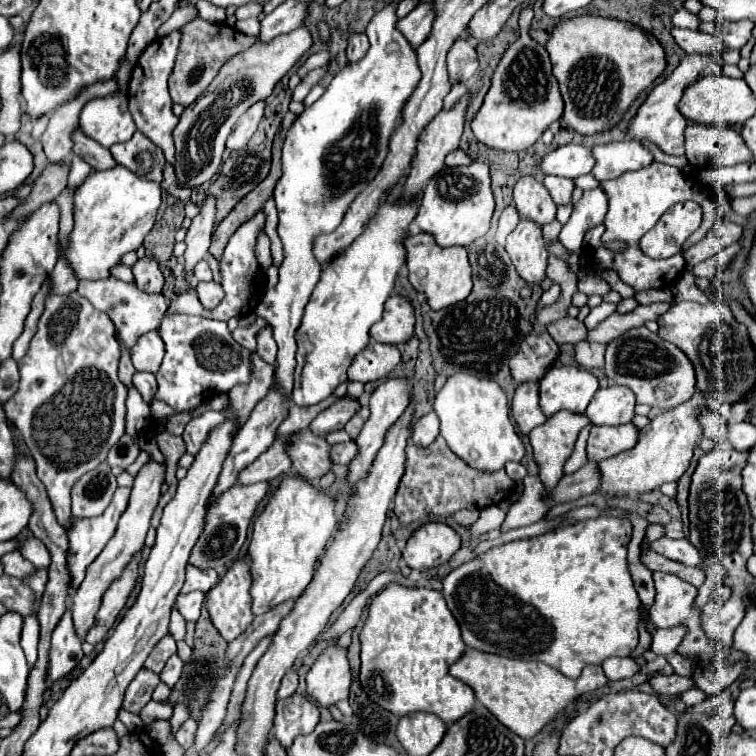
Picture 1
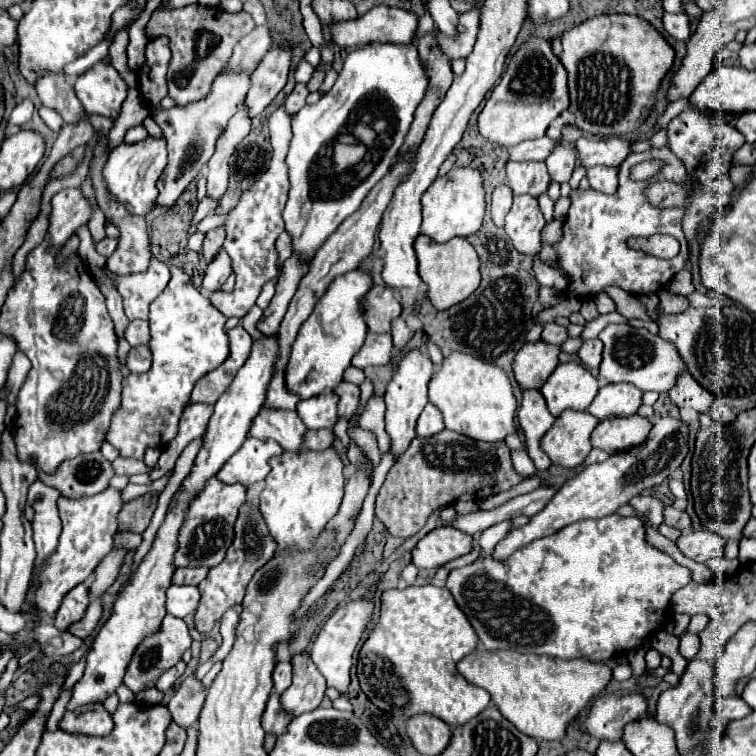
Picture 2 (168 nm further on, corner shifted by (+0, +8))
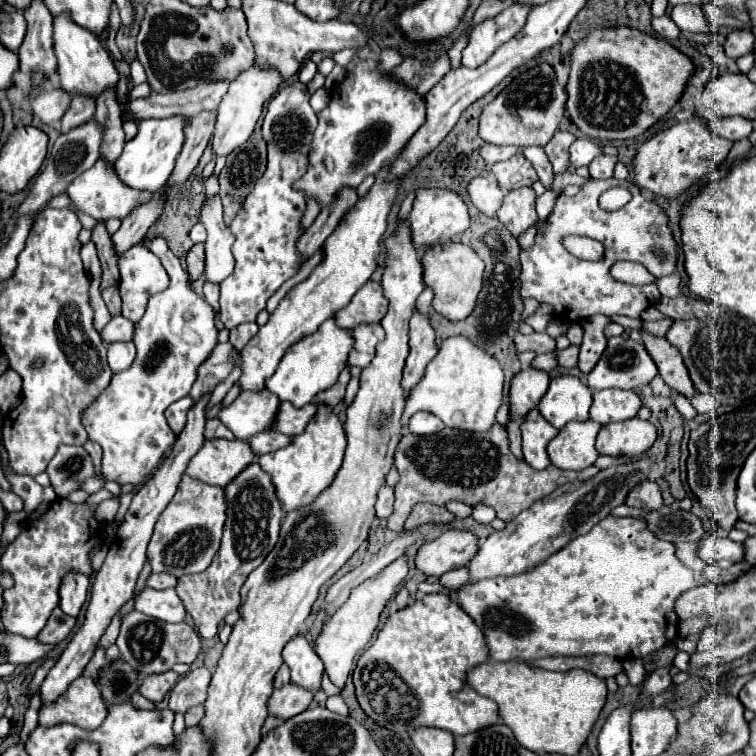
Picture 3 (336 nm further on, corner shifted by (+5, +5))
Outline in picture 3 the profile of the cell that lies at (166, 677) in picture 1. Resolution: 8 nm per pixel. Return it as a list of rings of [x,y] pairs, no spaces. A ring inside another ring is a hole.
[[[165,671],[145,677],[141,683],[141,695],[153,703],[159,703],[171,691],[173,683],[177,683],[177,677],[179,675],[175,671]]]

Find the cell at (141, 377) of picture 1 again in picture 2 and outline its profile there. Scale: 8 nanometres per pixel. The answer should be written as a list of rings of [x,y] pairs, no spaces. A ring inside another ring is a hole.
[[[148,346],[130,350],[130,354],[128,354],[128,370],[132,374],[144,374],[144,372],[150,370],[150,366],[152,366],[152,352],[150,352]]]

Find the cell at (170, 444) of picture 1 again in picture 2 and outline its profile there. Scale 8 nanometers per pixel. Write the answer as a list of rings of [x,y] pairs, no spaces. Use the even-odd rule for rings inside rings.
[[[148,492],[140,498],[124,502],[118,522],[120,522],[120,532],[144,532],[152,520],[152,514],[158,504],[158,492]]]

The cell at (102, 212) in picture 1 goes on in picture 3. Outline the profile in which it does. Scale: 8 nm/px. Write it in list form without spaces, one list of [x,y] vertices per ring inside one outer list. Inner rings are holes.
[[[175,115],[169,119],[145,119],[139,123],[139,133],[125,143],[121,157],[117,159],[117,175],[129,183],[129,187],[159,191],[175,167],[175,159],[185,143],[187,117]]]

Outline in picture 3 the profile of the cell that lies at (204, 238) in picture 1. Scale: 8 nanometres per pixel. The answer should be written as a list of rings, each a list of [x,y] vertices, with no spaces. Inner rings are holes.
[[[253,65],[251,69],[243,71],[231,85],[229,91],[225,93],[219,109],[217,109],[217,125],[215,125],[215,135],[213,135],[213,151],[215,157],[221,153],[231,153],[235,147],[245,143],[249,135],[255,129],[255,123],[261,115],[263,103],[271,99],[271,95],[283,85],[281,73],[275,67],[259,67]]]

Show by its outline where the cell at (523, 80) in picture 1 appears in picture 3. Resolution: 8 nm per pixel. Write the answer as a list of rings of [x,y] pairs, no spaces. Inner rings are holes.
[[[547,63],[533,67],[519,75],[497,95],[493,103],[483,109],[479,119],[479,137],[493,145],[515,145],[519,149],[531,145],[545,147],[565,115],[565,101],[567,93],[557,83],[553,67]]]

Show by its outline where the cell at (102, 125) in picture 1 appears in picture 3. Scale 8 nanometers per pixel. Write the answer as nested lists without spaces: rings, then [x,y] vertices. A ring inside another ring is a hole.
[[[57,15],[53,19],[53,47],[57,55],[57,75],[61,79],[61,87],[69,93],[81,93],[81,95],[99,95],[107,87],[115,87],[119,73],[109,59],[107,51],[101,47],[95,33],[91,33],[85,27],[77,27],[77,23],[65,15]]]

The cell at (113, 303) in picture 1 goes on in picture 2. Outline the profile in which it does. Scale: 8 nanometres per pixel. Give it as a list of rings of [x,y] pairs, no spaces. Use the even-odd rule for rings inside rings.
[[[152,258],[152,264],[142,274],[120,276],[106,268],[106,278],[110,278],[112,286],[122,294],[124,312],[128,320],[148,320],[148,306],[162,294],[166,284],[170,282],[170,270],[166,264]]]

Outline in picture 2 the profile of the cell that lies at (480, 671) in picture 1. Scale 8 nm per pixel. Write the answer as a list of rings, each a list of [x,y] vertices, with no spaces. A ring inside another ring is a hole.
[[[478,648],[458,662],[458,672],[474,686],[488,690],[494,706],[520,732],[540,740],[564,736],[568,722],[594,698],[612,678],[612,670],[602,662],[560,660],[548,656],[530,656],[518,652],[490,652]]]

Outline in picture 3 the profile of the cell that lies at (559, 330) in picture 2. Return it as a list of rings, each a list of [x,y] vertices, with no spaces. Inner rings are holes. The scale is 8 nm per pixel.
[[[531,333],[531,335],[515,335],[513,337],[517,353],[533,351],[533,353],[551,353],[555,351],[555,341],[547,333]]]

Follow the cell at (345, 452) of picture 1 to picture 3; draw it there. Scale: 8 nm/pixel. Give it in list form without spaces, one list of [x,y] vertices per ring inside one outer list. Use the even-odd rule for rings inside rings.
[[[261,431],[257,435],[253,435],[253,439],[249,437],[247,443],[253,449],[255,455],[263,455],[263,453],[273,453],[281,447],[285,447],[291,441],[291,437],[275,433],[275,431]]]

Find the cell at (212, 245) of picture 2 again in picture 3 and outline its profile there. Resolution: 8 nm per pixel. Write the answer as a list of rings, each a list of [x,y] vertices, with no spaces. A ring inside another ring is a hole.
[[[203,243],[193,245],[191,251],[187,253],[187,273],[189,273],[189,281],[195,281],[203,275],[205,271],[205,253],[203,253]]]

